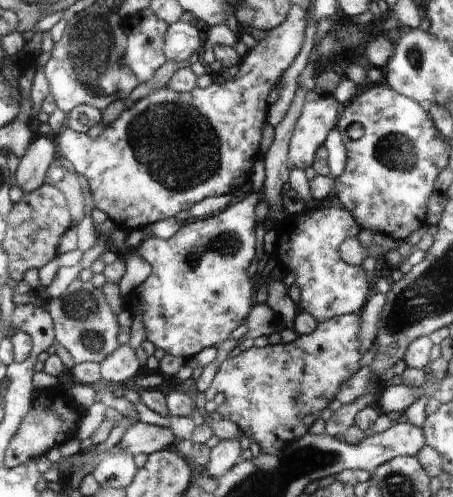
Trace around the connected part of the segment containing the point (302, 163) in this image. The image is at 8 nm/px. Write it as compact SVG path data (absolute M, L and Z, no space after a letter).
M310 89L306 100L289 149L290 165L298 169L312 164L314 152L322 146L328 132L336 127L338 116L338 101L333 95L319 95Z

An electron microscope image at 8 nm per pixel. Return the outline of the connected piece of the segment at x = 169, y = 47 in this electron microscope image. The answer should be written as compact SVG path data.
M188 22L172 23L167 29L166 44L163 46L166 59L172 62L186 62L202 44L198 34L199 30Z

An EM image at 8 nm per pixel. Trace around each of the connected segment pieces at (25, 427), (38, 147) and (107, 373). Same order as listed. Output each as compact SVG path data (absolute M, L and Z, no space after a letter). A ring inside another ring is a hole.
M61 384L36 392L32 400L32 408L22 418L14 438L10 440L8 448L5 450L4 464L8 467L22 465L28 458L42 456L52 446L58 447L58 444L68 441L75 435L82 416L83 410L70 400L66 388Z
M37 134L24 156L19 159L19 165L14 175L23 194L32 194L42 186L44 174L54 160L54 144L48 136Z
M120 345L118 350L108 354L101 363L99 369L101 378L106 382L126 382L140 368L140 361L136 356L135 350L130 345Z

